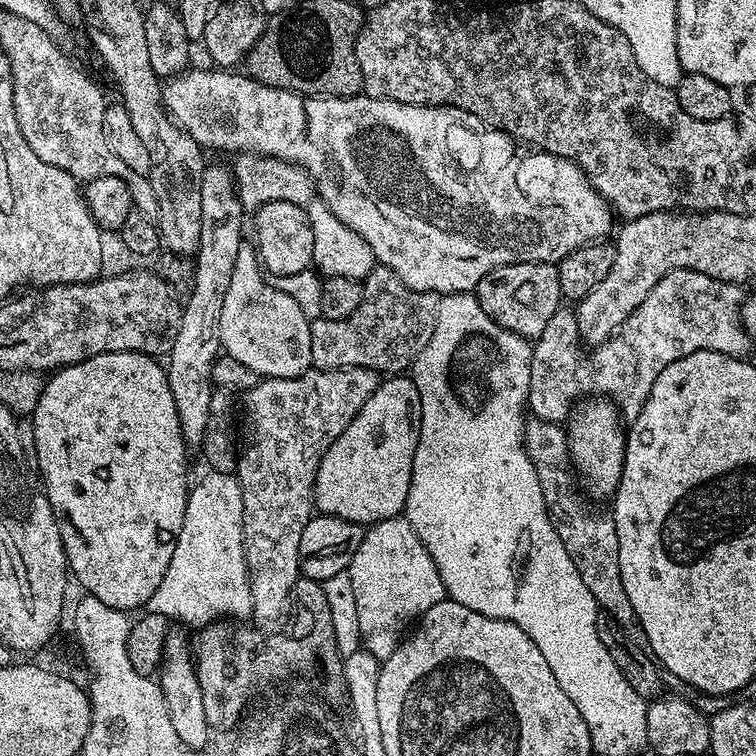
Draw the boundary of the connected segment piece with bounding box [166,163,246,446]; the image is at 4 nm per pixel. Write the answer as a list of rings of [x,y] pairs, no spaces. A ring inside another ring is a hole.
[[[209,163],[202,178],[202,234],[198,238],[198,250],[194,257],[196,273],[194,286],[187,293],[185,304],[182,304],[180,324],[176,327],[172,340],[172,353],[166,359],[166,371],[170,382],[170,394],[174,394],[174,410],[178,410],[178,422],[182,426],[184,442],[189,446],[203,445],[206,434],[206,422],[210,422],[210,398],[214,391],[212,383],[212,364],[221,351],[220,319],[222,302],[226,302],[226,290],[230,290],[230,274],[234,274],[234,258],[238,258],[238,246],[242,243],[240,231],[244,228],[245,209],[240,206],[236,197],[236,182],[231,167],[223,168],[220,164]]]

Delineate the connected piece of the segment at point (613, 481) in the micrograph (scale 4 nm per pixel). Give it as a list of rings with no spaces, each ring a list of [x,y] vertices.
[[[583,400],[579,401],[578,407],[566,421],[568,452],[572,455],[575,471],[579,473],[579,483],[585,488],[583,491],[593,501],[607,501],[615,497],[616,488],[620,485],[620,475],[624,469],[626,428],[617,409],[611,403],[608,405],[600,400]]]

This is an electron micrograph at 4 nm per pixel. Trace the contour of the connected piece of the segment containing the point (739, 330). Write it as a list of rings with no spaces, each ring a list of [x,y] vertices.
[[[689,268],[674,270],[660,279],[658,286],[650,290],[650,294],[646,294],[646,302],[642,302],[642,306],[638,306],[638,310],[630,314],[630,318],[626,318],[616,335],[593,351],[596,353],[592,360],[600,367],[600,388],[613,396],[611,399],[618,405],[619,415],[625,421],[635,420],[644,409],[644,403],[658,374],[662,374],[662,370],[666,370],[670,362],[678,362],[678,358],[686,358],[686,354],[694,354],[698,350],[714,350],[718,354],[741,358],[749,355],[750,339],[744,325],[740,323],[740,305],[744,303],[746,296],[740,292],[743,292],[741,285],[727,284]]]

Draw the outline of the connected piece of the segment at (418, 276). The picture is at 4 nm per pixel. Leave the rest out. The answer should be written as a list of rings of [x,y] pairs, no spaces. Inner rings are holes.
[[[212,66],[207,67],[189,67],[180,75],[171,77],[163,85],[164,108],[176,121],[176,125],[186,130],[186,134],[190,134],[190,138],[194,138],[194,142],[198,142],[201,149],[225,148],[228,152],[233,151],[232,153],[273,156],[279,160],[288,160],[299,168],[305,168],[312,179],[315,195],[322,202],[326,202],[329,210],[343,224],[350,226],[350,230],[366,238],[370,250],[381,265],[385,264],[383,267],[387,271],[398,274],[398,278],[402,278],[402,282],[414,290],[437,294],[472,292],[478,286],[478,282],[482,282],[482,278],[490,274],[490,270],[507,264],[556,264],[562,258],[566,258],[566,254],[578,250],[584,244],[603,241],[607,237],[604,235],[608,231],[609,233],[613,231],[614,213],[611,204],[597,192],[595,186],[588,181],[586,173],[575,162],[549,152],[529,150],[517,143],[507,132],[499,132],[497,128],[491,128],[485,120],[478,119],[466,110],[451,106],[430,108],[427,104],[403,104],[393,100],[370,98],[363,94],[303,96],[301,92],[271,88],[253,80],[247,74],[239,76],[239,71],[236,70],[217,70]]]

